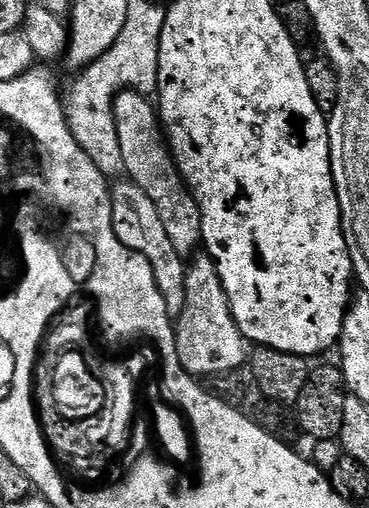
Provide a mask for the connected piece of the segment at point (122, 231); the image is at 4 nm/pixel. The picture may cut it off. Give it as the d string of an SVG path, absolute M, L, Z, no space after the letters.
M123 183L110 188L110 196L112 192L110 215L114 234L118 238L118 242L122 242L122 246L142 254L142 258L146 258L146 262L150 262L150 270L154 270L154 282L158 282L158 290L162 294L162 298L166 298L168 315L173 318L179 317L184 308L185 257L180 256L178 250L174 250L174 242L170 242L170 237L166 234L166 226L162 226L154 202L150 202L150 198L146 198L146 194L142 194L142 190L138 190L136 184Z

